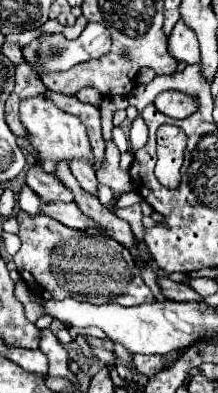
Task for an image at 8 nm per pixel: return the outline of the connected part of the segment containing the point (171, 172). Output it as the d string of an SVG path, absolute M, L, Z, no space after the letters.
M164 124L159 127L157 137L156 177L158 181L168 187L176 189L180 183L180 167L184 161L186 149L186 135L180 127Z

